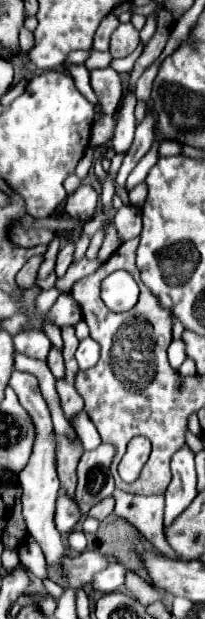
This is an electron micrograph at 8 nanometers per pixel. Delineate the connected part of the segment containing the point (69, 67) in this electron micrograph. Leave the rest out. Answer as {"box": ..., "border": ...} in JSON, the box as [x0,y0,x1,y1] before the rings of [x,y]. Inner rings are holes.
{"box":[62,62,100,106],"border":[[[64,62],[62,64],[62,68],[74,78],[74,82],[76,82],[76,86],[78,86],[78,90],[94,104],[94,106],[100,106],[100,102],[98,102],[98,96],[94,94],[94,90],[92,90],[92,86],[90,86],[90,78],[88,78],[88,70],[86,70],[86,66],[84,64],[70,64],[70,62]]]}

